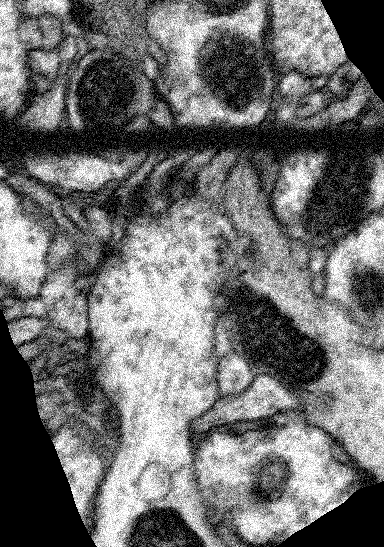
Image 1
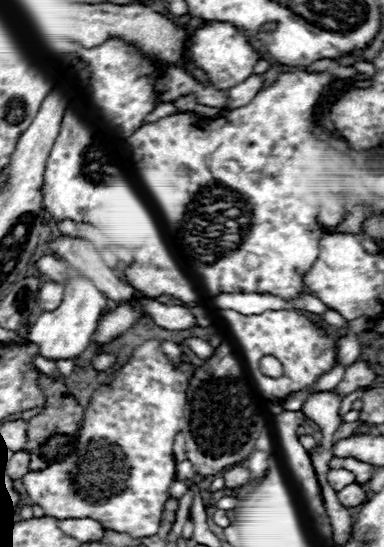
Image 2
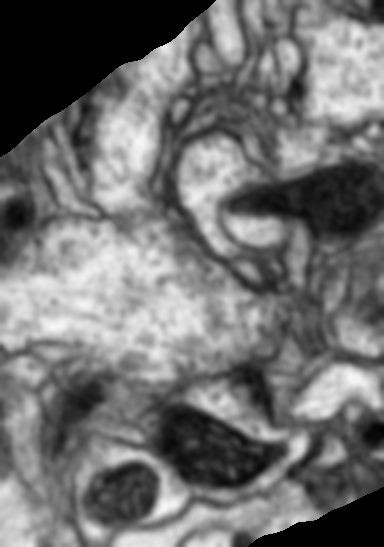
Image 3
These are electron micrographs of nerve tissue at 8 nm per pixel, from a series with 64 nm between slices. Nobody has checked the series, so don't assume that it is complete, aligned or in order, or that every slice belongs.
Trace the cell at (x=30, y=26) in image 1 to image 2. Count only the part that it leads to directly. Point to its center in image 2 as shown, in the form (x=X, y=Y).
(x=256, y=462)

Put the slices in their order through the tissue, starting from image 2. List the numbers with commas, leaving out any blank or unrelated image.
2, 3, 1

